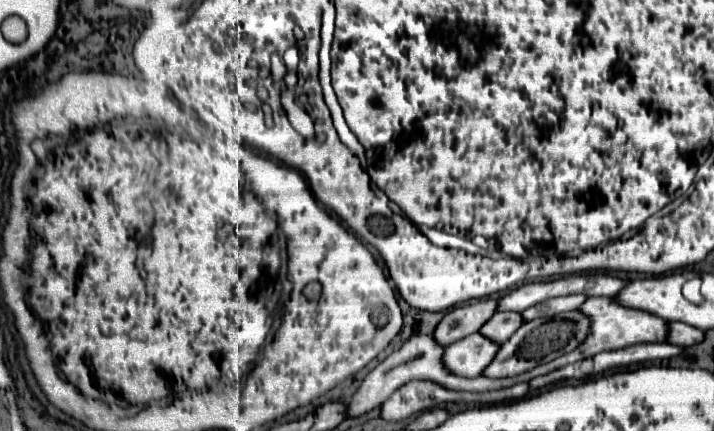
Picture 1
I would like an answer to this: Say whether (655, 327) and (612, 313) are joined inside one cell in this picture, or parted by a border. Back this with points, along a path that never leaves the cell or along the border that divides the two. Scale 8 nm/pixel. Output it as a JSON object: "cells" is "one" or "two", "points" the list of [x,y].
{"cells":"one","points":[[634,328]]}

